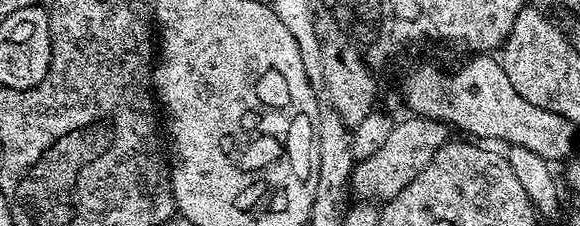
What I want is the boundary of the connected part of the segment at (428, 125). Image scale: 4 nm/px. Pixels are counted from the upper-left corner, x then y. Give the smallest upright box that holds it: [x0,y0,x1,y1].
[350,114,451,202]

